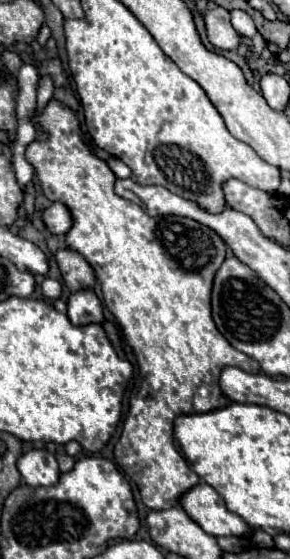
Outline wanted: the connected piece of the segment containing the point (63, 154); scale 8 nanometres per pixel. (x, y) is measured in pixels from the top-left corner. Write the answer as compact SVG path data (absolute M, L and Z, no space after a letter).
M51 99L43 111L33 111L31 121L47 135L47 139L35 139L29 143L25 159L33 165L43 195L51 203L63 203L69 209L73 225L65 235L65 245L81 253L93 267L103 289L103 301L121 325L123 337L135 353L141 373L139 391L129 399L129 413L113 449L115 461L137 483L141 501L149 509L169 509L175 505L175 495L181 495L199 483L199 477L187 467L185 459L173 445L173 419L179 413L205 413L229 403L217 385L219 373L225 365L239 367L247 373L261 371L255 359L237 351L225 341L225 337L221 337L211 319L209 289L213 285L213 273L225 259L227 247L213 229L193 219L175 215L149 217L137 203L115 195L113 171L81 141L79 119L69 105Z

